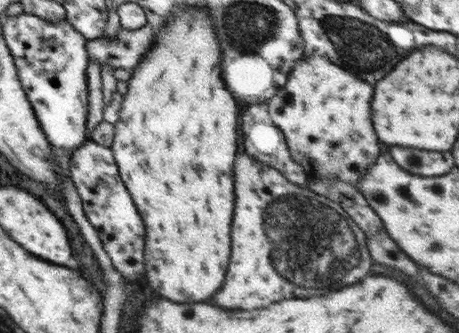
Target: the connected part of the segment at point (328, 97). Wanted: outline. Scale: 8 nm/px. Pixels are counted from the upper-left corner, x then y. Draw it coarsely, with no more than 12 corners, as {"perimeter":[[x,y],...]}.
{"perimeter":[[303,56],[266,103],[308,178],[356,188],[381,156],[374,89]]}

